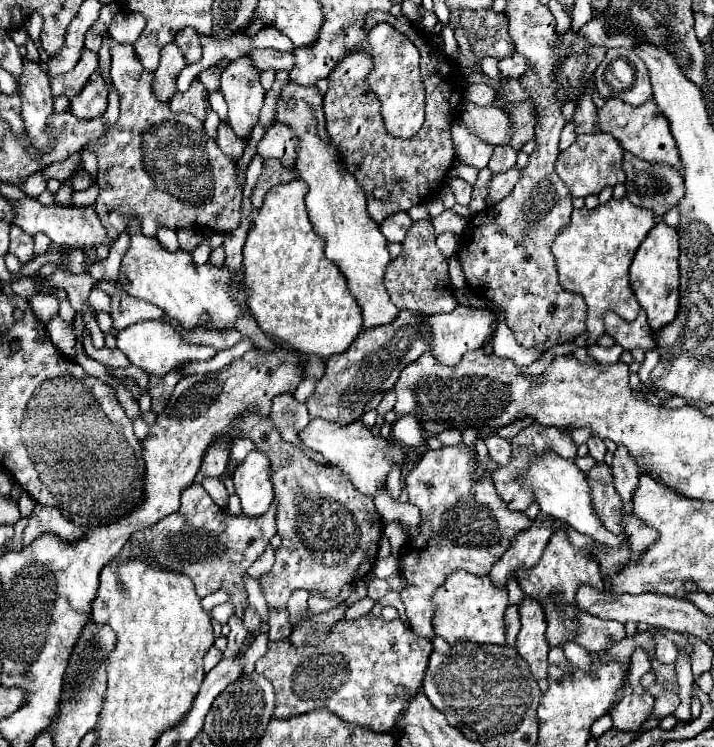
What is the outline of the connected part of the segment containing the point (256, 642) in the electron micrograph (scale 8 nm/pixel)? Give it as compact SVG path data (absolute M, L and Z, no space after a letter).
M259 633L257 637L253 637L251 645L249 645L247 651L245 651L245 659L243 659L243 671L245 671L245 673L251 673L255 661L267 651L267 641L269 641L269 639L267 639L265 633Z

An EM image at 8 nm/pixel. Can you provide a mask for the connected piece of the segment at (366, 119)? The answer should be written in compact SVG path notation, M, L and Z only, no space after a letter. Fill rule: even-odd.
M371 11L365 19L365 29L371 31L377 23L391 23L397 31L407 35L420 53L420 70L425 87L425 122L417 135L411 139L399 139L385 131L383 119L379 115L379 99L367 87L367 75L371 73L373 59L365 51L347 53L331 71L329 91L325 93L325 119L327 119L327 133L333 145L341 151L347 169L359 171L365 175L367 181L361 181L361 187L367 195L367 209L373 221L383 223L389 215L397 211L409 211L413 205L425 203L441 193L443 181L447 171L455 161L455 147L451 139L451 123L459 115L461 101L465 97L463 75L457 63L445 59L441 53L435 53L431 41L423 37L417 28L411 26L411 21L403 15L393 17L391 13ZM403 179L403 185L397 181ZM375 187L385 187L389 191L389 199L381 201L373 197Z

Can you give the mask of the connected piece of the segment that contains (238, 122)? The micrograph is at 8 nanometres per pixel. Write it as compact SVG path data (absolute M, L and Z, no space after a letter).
M247 57L231 61L221 75L221 93L229 105L229 125L247 141L259 121L259 111L265 101L265 89L259 83L259 71Z

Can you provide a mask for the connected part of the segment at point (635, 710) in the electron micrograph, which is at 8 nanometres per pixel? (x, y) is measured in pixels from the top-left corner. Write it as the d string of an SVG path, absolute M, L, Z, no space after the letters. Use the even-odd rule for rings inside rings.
M647 691L641 695L625 695L625 699L615 703L615 707L609 711L613 727L621 731L637 731L639 725L649 717L651 707L653 697Z

